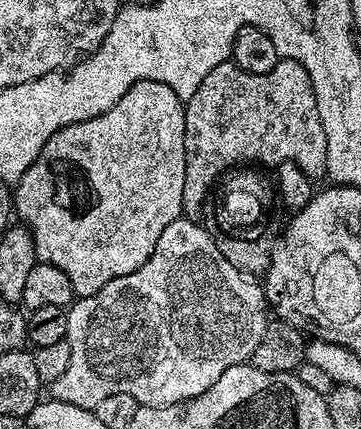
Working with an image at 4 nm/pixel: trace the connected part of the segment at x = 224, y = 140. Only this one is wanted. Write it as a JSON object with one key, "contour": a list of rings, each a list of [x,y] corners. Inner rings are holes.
{"contour":[[[281,58],[280,63],[265,74],[246,72],[231,60],[218,64],[218,68],[208,73],[202,84],[198,84],[198,92],[186,99],[184,119],[186,184],[182,184],[182,211],[185,215],[199,215],[216,183],[237,164],[261,162],[264,166],[275,168],[283,162],[293,162],[313,180],[319,180],[320,177],[323,179],[327,175],[326,132],[322,132],[322,120],[318,116],[314,88],[310,84],[306,68],[289,58]]]}

